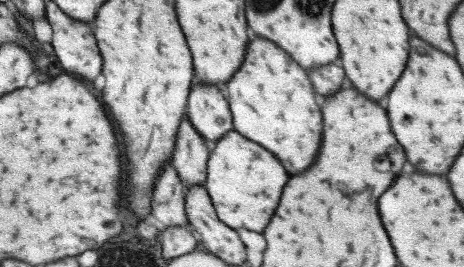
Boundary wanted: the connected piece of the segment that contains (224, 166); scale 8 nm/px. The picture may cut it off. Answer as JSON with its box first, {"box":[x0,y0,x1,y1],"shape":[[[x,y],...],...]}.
{"box":[203,129,288,233],"shape":[[[232,129],[216,141],[209,153],[203,185],[218,219],[224,225],[233,230],[246,229],[262,233],[278,205],[278,197],[286,179],[288,175],[270,151]]]}

